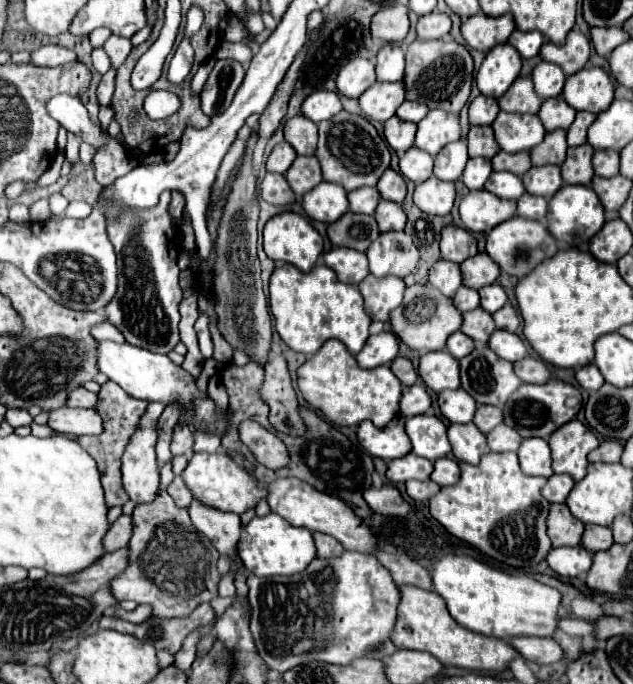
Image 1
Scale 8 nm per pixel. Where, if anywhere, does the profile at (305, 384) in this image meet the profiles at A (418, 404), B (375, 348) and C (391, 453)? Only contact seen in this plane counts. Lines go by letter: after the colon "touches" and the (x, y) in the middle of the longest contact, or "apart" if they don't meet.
A: touches (399, 400)
B: touches (368, 368)
C: touches (377, 425)

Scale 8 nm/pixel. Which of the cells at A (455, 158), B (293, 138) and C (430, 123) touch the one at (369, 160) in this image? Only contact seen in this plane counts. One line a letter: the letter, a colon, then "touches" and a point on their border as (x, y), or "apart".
A: apart
B: touches (317, 139)
C: apart

